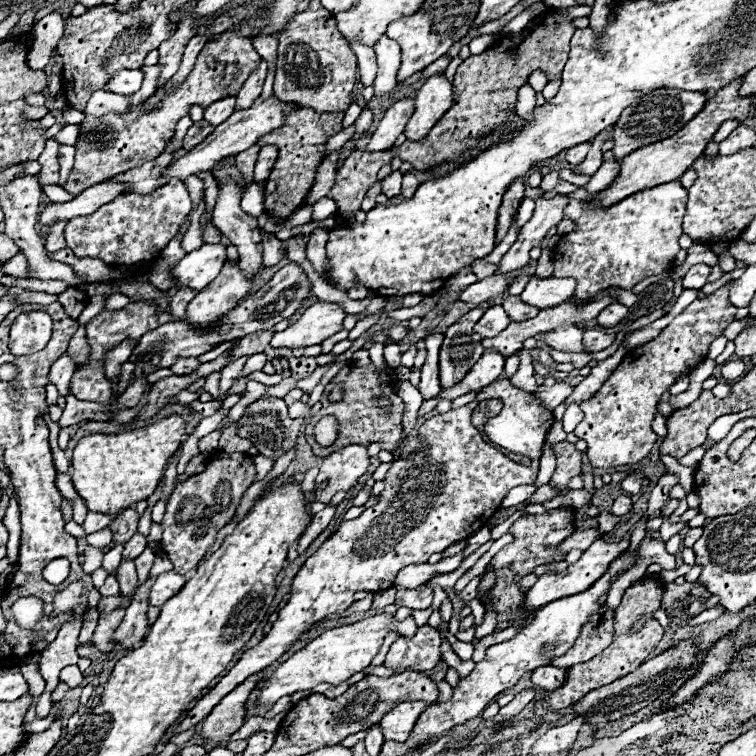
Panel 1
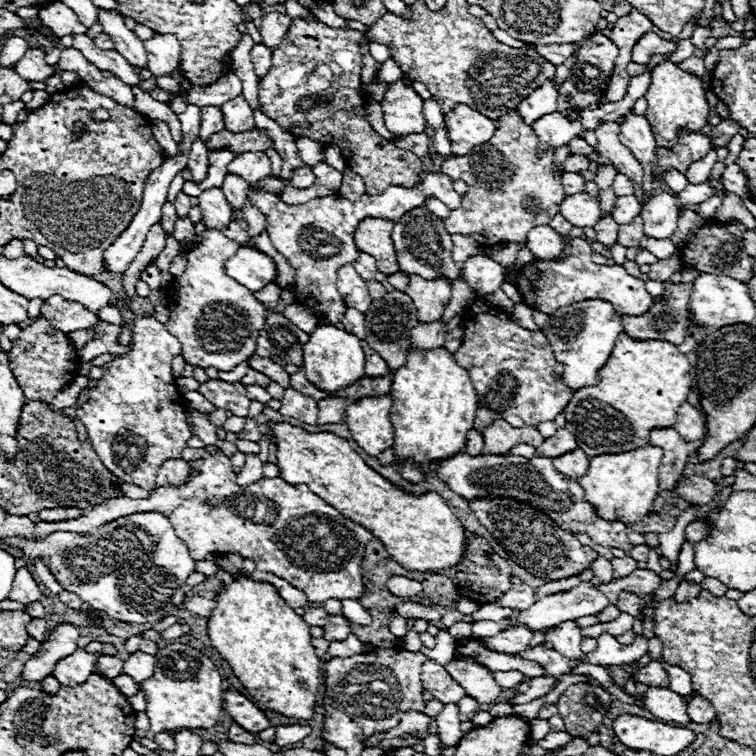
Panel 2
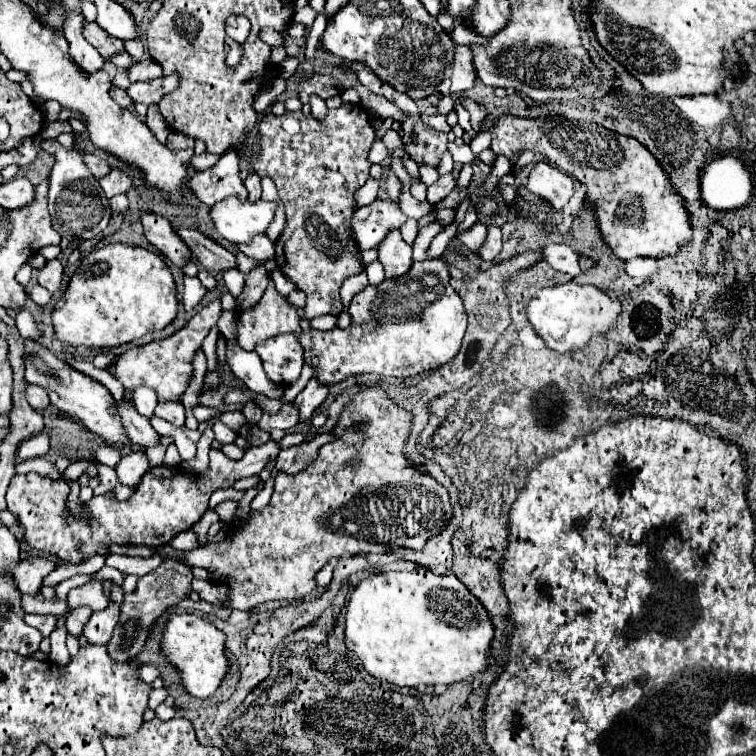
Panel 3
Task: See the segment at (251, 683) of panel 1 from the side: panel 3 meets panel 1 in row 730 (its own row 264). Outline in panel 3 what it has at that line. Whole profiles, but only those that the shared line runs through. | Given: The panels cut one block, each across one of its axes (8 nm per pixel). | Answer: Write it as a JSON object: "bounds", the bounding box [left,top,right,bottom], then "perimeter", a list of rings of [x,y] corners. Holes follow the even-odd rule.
{"bounds":[176,226,236,272],"perimeter":[[[176,226],[176,230],[182,242],[186,242],[188,250],[192,252],[192,258],[198,260],[208,272],[224,272],[236,268],[234,254],[216,244],[214,240],[210,240],[208,236],[204,236],[202,232],[184,226]]]}

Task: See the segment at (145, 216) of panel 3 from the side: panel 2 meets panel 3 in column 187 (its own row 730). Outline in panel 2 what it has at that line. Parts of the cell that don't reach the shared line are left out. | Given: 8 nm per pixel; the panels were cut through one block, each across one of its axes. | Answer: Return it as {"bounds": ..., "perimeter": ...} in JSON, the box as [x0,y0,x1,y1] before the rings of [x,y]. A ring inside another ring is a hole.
{"bounds":[224,692,270,732],"perimeter":[[[226,692],[224,694],[226,706],[224,710],[228,712],[228,716],[238,722],[242,728],[250,730],[250,732],[262,732],[266,728],[270,728],[270,720],[264,716],[262,710],[258,710],[248,698],[244,698],[238,692]]]}

